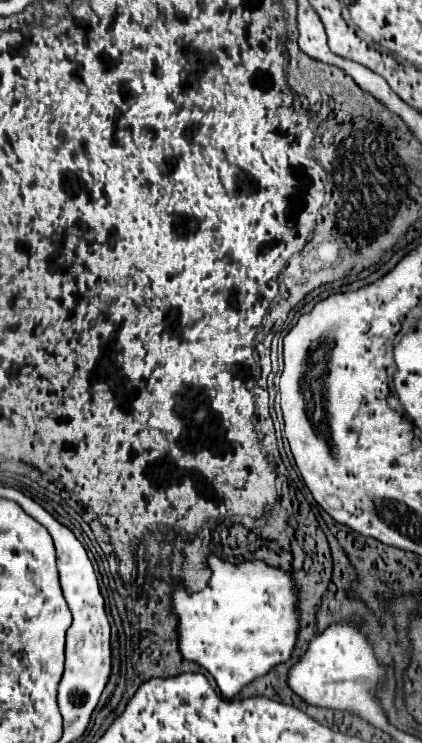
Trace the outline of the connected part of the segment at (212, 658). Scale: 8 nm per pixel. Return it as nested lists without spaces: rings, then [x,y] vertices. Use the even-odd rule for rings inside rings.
[[[217,556],[209,558],[211,580],[201,592],[187,594],[185,588],[173,588],[173,612],[179,616],[179,650],[183,658],[193,660],[209,670],[225,698],[235,696],[245,684],[257,676],[267,674],[275,664],[285,662],[291,656],[297,638],[297,616],[295,616],[295,594],[293,580],[287,572],[271,568],[259,560],[229,564]]]

